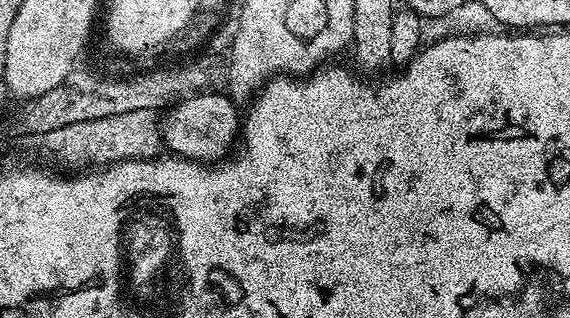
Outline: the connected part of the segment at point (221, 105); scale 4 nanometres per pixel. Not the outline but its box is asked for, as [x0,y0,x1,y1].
[160,93,239,165]

